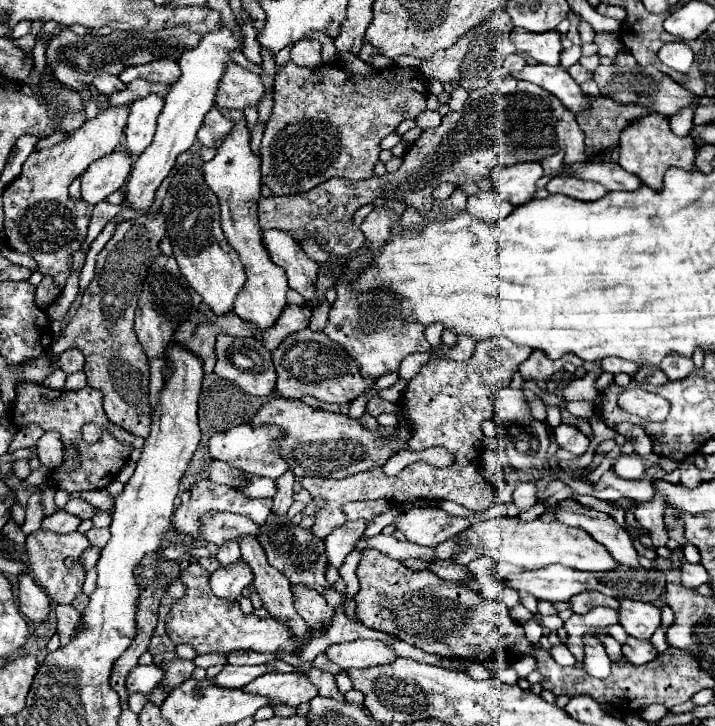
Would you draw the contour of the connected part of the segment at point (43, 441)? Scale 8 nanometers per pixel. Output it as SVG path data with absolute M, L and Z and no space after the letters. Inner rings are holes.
M46 432L38 440L38 456L46 468L58 468L62 464L62 454L64 454L64 448L58 432Z

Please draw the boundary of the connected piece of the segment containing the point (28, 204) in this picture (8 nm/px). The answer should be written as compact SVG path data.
M130 104L100 110L96 118L86 120L78 130L70 132L66 140L52 148L32 152L22 166L22 174L4 188L4 234L6 244L28 254L38 262L38 272L52 276L54 284L62 290L72 268L72 256L80 250L86 238L88 224L94 214L94 206L84 200L70 198L68 186L80 176L92 162L114 152L122 140L124 124L130 114Z

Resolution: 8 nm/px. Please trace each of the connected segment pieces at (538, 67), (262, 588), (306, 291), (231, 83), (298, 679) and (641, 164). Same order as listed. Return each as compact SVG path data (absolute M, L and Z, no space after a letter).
M526 64L520 74L514 74L520 80L534 82L548 92L552 92L568 110L574 114L588 108L588 100L582 94L576 80L562 68L562 66L548 66L548 64Z
M242 538L242 540L240 540L240 548L242 548L242 560L250 566L252 574L254 574L254 590L256 590L256 594L262 598L264 608L268 610L270 618L288 624L288 628L290 628L290 632L292 632L292 636L294 636L294 642L296 642L294 654L300 654L300 652L310 644L310 640L312 640L312 628L300 618L300 614L298 614L296 608L294 608L294 596L292 596L292 592L290 592L290 582L288 582L288 578L286 578L282 572L278 572L276 568L272 568L272 566L268 564L266 554L264 554L264 550L262 550L262 546L258 544L256 538Z
M274 228L262 230L262 240L270 254L270 260L286 270L290 288L298 290L304 296L306 304L312 306L312 302L316 300L316 272L320 270L320 266L304 254L290 232Z
M230 62L224 78L220 80L216 104L228 110L246 110L250 106L256 108L264 100L264 96L266 86L262 84L260 76Z
M270 672L270 674L258 676L250 684L246 684L242 690L266 696L272 706L278 706L278 704L298 706L298 704L310 702L314 696L318 696L318 688L314 688L314 684L306 680L306 676L280 674L280 672Z
M648 114L636 122L632 122L628 128L620 134L620 160L618 164L626 170L636 174L646 186L658 190L662 186L662 176L668 168L684 168L686 172L696 172L696 148L694 140L684 136L676 136L670 126L668 118L662 114Z

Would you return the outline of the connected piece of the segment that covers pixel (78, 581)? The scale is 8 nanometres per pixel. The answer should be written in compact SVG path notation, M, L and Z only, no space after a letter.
M40 528L26 538L26 554L28 554L30 574L56 604L72 604L74 598L82 592L86 572L80 572L78 564L72 570L68 570L64 566L64 558L72 556L76 560L76 556L80 556L80 552L84 552L84 548L88 548L88 546L90 546L90 542L80 532L56 534L56 532L48 532L48 530Z

